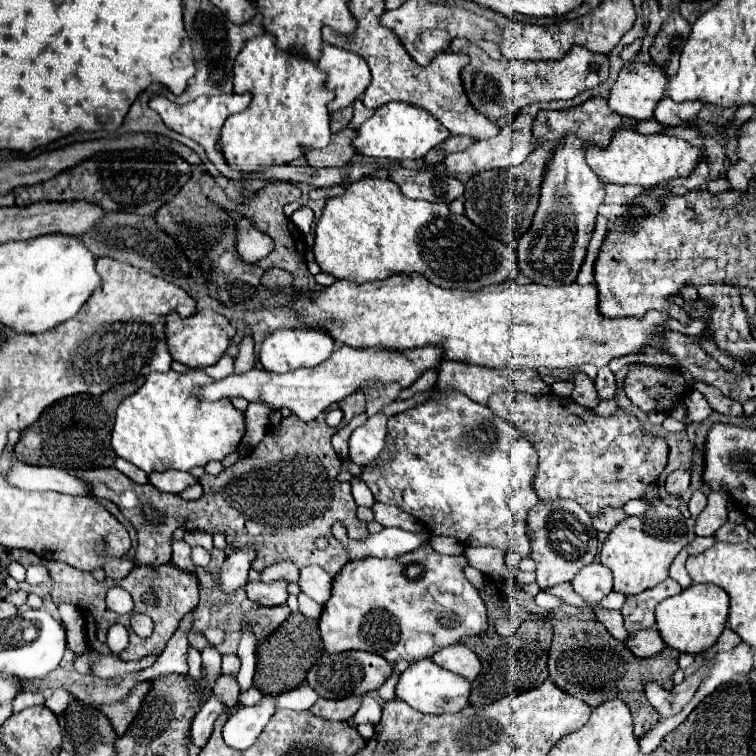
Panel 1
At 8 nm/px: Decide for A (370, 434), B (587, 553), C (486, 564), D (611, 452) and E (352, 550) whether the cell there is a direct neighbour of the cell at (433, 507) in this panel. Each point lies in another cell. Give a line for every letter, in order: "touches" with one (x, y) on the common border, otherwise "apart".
A: touches (387, 428)
B: touches (526, 528)
C: touches (487, 545)
D: touches (527, 441)
E: touches (426, 530)

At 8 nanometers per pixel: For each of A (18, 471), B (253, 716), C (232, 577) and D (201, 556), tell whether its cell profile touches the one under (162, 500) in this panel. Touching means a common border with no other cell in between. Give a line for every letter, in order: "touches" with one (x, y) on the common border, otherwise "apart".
A: touches (84, 480)
B: apart
C: touches (255, 551)
D: apart

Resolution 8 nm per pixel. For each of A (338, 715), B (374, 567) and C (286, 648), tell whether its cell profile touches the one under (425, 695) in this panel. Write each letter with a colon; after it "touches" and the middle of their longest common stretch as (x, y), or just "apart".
A: apart
B: touches (420, 659)
C: apart

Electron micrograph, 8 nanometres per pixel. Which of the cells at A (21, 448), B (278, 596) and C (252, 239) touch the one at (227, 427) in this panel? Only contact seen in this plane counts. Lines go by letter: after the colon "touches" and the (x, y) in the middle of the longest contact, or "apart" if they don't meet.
A: touches (114, 419)
B: apart
C: apart

